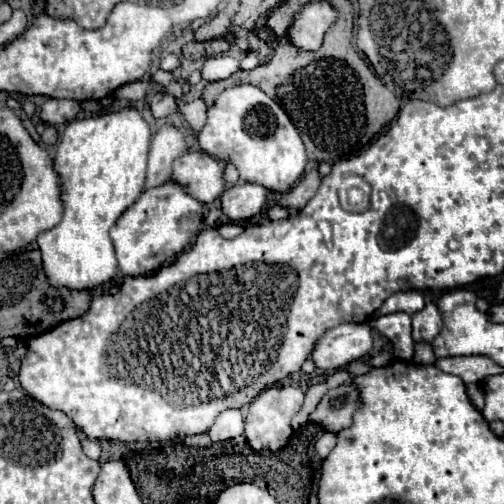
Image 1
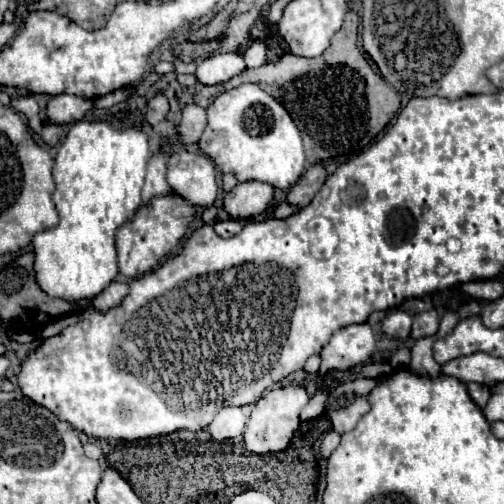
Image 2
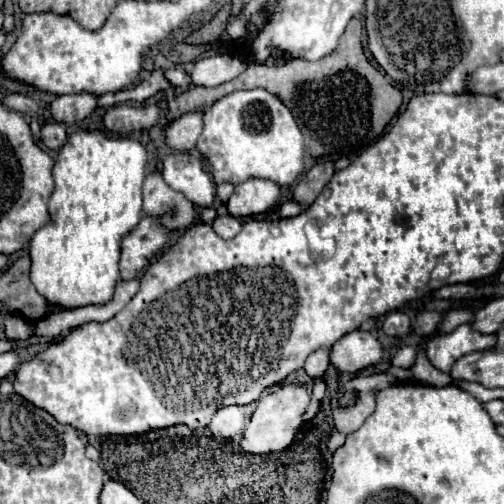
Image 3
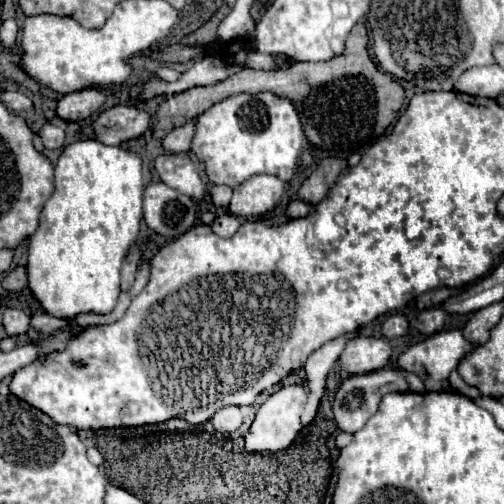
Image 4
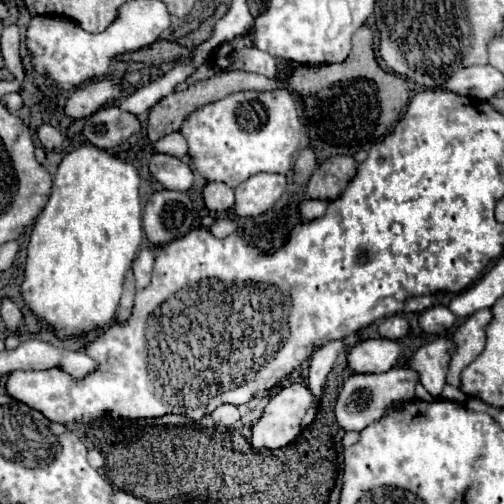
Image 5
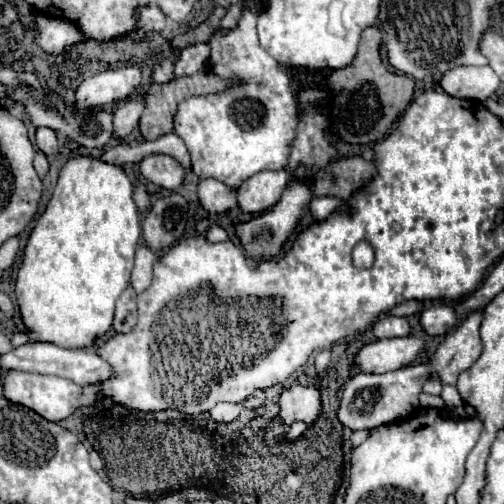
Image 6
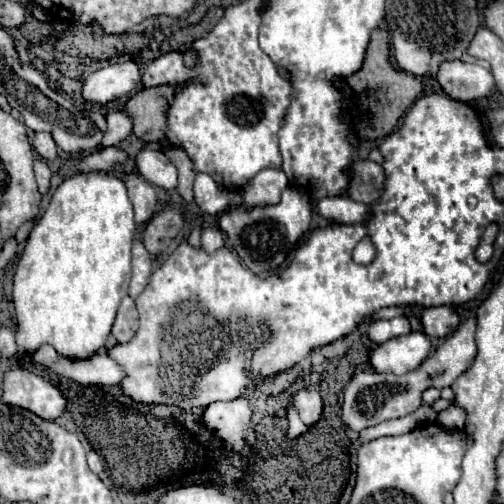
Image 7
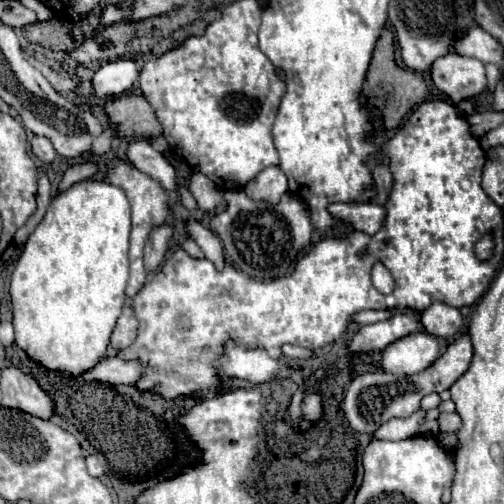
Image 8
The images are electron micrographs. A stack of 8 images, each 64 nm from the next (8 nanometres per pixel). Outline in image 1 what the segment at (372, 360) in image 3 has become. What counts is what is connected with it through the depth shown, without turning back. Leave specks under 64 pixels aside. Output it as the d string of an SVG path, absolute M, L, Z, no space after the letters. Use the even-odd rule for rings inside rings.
M340 324L336 328L326 330L318 342L310 358L314 360L316 368L328 372L336 370L346 362L360 360L372 350L372 336L370 326L362 324Z

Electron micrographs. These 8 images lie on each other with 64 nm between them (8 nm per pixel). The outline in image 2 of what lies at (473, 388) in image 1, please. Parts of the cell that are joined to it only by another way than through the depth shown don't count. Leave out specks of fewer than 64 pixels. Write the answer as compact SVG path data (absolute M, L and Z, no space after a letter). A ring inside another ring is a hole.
M466 384L466 388L468 388L468 394L472 396L472 400L480 408L484 408L486 402L488 402L488 396L490 396L490 388L488 386L482 386L482 384Z

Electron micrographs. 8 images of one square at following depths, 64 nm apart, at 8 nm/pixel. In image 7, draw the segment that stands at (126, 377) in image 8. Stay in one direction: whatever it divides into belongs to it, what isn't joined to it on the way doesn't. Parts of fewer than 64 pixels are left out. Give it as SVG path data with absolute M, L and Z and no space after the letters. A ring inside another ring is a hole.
M40 346L36 352L30 352L32 362L46 366L50 374L64 376L82 386L112 386L122 380L120 366L110 360L108 352L100 348L84 360L74 360L58 354L52 346Z

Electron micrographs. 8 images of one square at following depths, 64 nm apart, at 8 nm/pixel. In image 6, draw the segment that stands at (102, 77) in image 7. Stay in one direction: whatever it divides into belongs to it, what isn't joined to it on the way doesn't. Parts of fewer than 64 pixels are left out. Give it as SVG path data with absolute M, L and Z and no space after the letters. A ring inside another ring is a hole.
M122 66L112 68L108 72L100 72L92 78L86 78L76 88L76 108L94 108L104 106L116 100L130 98L140 86L140 68L138 66Z

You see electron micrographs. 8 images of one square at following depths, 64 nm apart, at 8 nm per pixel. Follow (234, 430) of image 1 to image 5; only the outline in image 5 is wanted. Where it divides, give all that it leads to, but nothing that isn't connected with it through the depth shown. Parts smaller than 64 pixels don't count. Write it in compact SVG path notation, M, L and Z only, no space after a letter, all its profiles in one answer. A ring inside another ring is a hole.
M224 404L224 406L220 406L220 408L214 410L212 418L220 426L234 426L234 424L238 424L238 408L230 406L230 404Z

